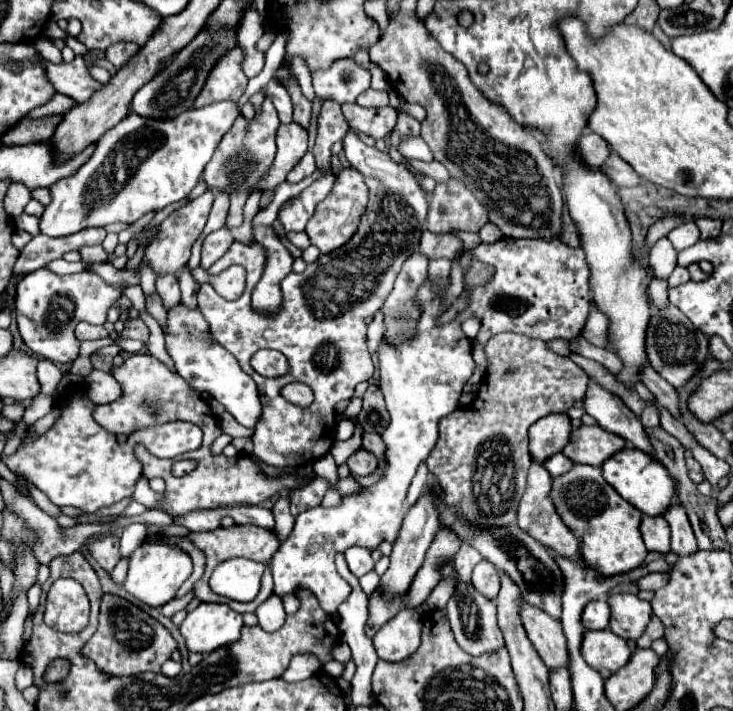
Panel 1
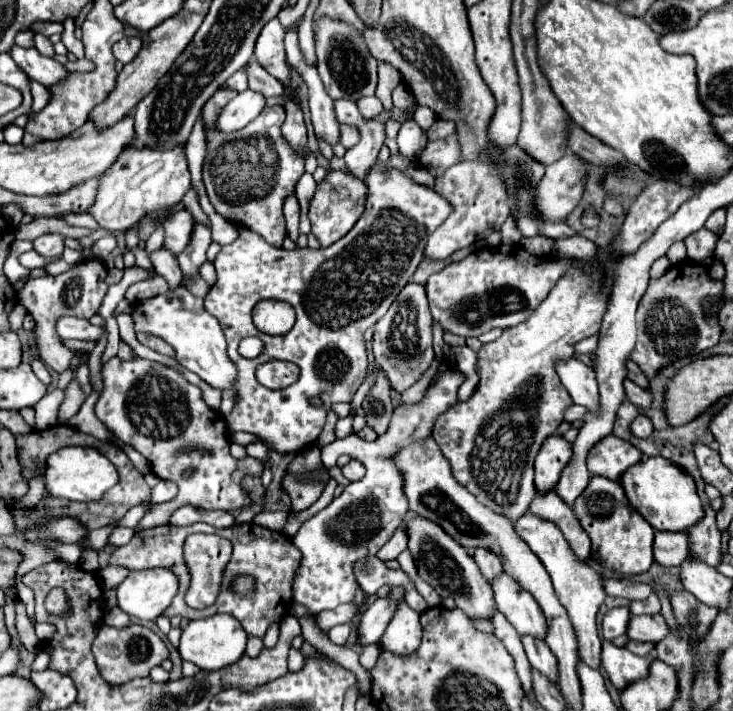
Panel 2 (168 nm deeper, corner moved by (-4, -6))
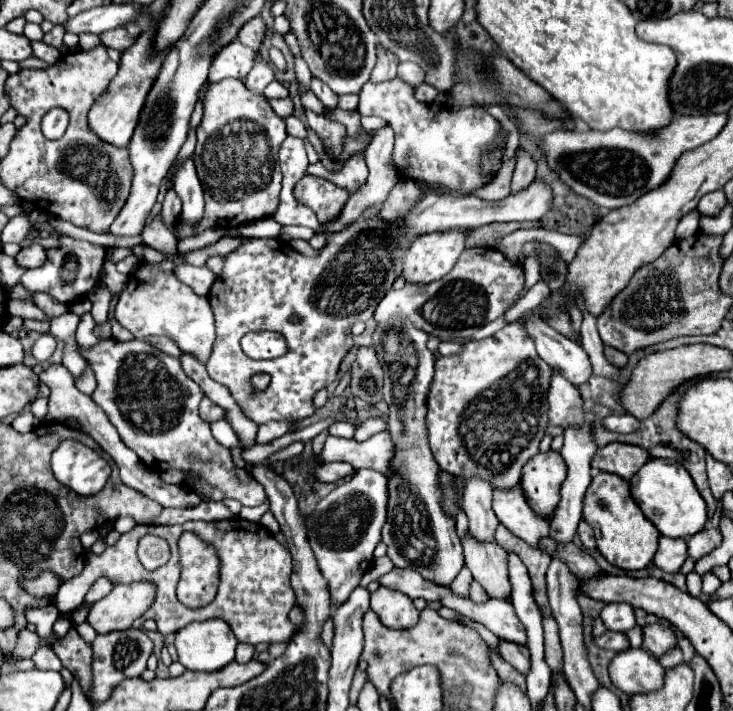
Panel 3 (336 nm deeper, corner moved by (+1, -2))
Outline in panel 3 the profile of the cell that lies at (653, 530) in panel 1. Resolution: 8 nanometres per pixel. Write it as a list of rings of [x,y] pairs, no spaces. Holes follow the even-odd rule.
[[[660,536],[654,564],[664,572],[678,572],[688,556],[686,550],[688,548],[686,548],[684,540],[672,540],[668,536]]]

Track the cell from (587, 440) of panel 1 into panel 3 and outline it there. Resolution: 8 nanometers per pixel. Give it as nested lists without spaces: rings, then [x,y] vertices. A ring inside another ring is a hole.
[[[610,442],[604,448],[596,450],[592,468],[598,468],[602,472],[612,472],[624,480],[630,480],[648,458],[650,458],[648,452],[642,450],[640,446]]]

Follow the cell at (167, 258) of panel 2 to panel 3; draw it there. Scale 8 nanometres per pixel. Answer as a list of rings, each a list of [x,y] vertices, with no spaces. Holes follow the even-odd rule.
[[[154,216],[148,224],[148,228],[144,228],[142,232],[142,240],[146,246],[162,252],[162,254],[176,254],[176,246],[178,246],[178,238],[174,234],[174,230],[166,228],[160,216]]]

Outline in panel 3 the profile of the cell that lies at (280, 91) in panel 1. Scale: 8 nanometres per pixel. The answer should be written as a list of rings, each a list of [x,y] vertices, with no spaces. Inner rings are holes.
[[[238,40],[228,44],[220,54],[216,54],[210,70],[210,82],[220,82],[224,78],[238,78],[242,80],[254,64],[254,50],[240,44]]]

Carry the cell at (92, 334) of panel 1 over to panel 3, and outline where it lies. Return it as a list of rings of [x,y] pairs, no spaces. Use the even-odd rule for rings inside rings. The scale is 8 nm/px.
[[[36,294],[34,296],[34,302],[38,304],[38,308],[42,308],[46,314],[48,314],[48,318],[58,318],[58,316],[62,316],[62,314],[66,314],[68,312],[68,306],[66,304],[60,304],[58,300],[54,300],[52,296],[48,296],[48,294]]]

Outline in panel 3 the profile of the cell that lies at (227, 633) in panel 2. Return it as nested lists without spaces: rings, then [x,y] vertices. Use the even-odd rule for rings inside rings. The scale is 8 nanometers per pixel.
[[[220,618],[206,622],[192,622],[176,632],[178,660],[188,670],[216,672],[234,660],[238,640],[234,632]]]

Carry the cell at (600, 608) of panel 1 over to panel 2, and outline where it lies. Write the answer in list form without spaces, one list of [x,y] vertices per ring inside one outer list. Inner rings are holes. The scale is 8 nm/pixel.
[[[611,608],[605,618],[603,618],[603,636],[605,640],[613,640],[617,636],[627,634],[627,626],[631,620],[631,610],[629,608]]]

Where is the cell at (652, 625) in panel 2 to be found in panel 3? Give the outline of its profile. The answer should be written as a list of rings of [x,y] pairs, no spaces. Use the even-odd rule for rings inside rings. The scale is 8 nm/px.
[[[650,624],[644,628],[644,646],[654,656],[662,656],[674,644],[676,644],[676,636],[674,636],[672,628],[668,628],[664,624]]]

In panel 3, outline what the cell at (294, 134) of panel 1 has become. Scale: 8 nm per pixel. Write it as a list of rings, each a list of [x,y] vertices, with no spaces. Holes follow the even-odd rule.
[[[282,98],[282,100],[270,100],[272,108],[278,112],[280,118],[290,118],[294,114],[294,104],[290,98]]]

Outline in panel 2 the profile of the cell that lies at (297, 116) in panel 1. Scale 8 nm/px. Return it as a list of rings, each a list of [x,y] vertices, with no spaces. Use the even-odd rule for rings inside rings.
[[[277,18],[269,20],[269,24],[265,24],[265,28],[261,30],[255,42],[253,56],[257,56],[257,62],[261,62],[261,66],[269,74],[273,74],[277,80],[287,84],[289,66],[285,60],[285,46],[281,44],[281,36],[285,36],[285,28],[281,28],[281,22]]]

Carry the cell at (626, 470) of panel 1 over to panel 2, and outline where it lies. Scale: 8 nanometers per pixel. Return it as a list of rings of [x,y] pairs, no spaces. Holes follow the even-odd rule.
[[[659,456],[647,458],[641,464],[637,464],[637,468],[629,468],[629,472],[621,476],[621,484],[625,488],[625,494],[631,506],[637,508],[637,512],[641,512],[641,516],[655,530],[687,532],[705,516],[693,478],[665,458],[659,458]]]

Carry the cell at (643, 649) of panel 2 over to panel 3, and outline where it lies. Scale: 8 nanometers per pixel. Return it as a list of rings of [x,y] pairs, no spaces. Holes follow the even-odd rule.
[[[606,632],[604,636],[596,638],[596,644],[600,648],[610,648],[614,652],[624,652],[630,648],[630,640],[624,632]]]

